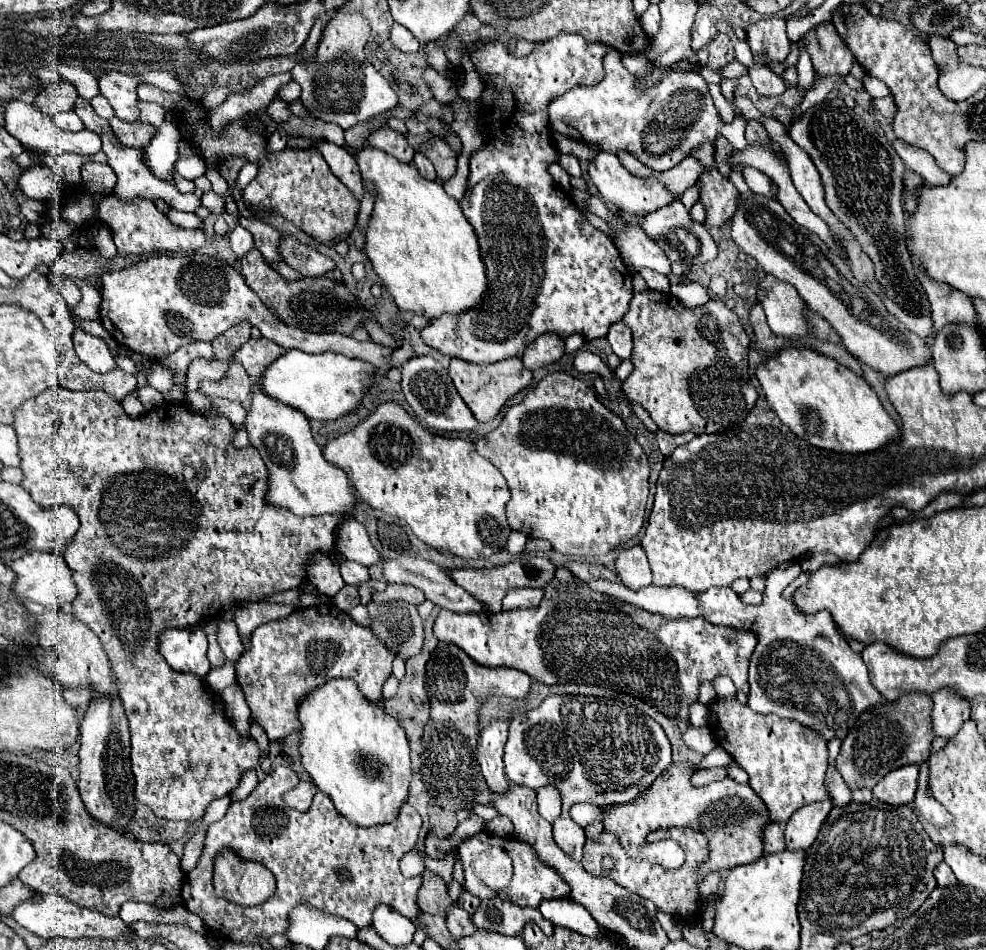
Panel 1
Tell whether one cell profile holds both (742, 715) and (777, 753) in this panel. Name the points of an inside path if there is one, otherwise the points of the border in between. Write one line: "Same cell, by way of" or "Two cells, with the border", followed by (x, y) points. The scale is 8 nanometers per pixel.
Same cell, by way of (757, 733), (768, 742)

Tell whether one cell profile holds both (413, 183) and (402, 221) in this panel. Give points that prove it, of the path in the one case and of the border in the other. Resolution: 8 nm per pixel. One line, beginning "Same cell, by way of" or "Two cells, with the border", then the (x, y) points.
Same cell, by way of (400, 200)

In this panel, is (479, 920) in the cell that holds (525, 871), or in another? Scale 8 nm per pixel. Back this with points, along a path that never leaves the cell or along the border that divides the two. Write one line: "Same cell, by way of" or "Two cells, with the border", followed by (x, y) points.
Two cells, with the border (481, 900), (489, 899), (492, 897), (501, 897), (502, 899), (510, 900), (511, 902), (517, 903), (519, 906), (522, 907), (528, 906), (539, 908)

